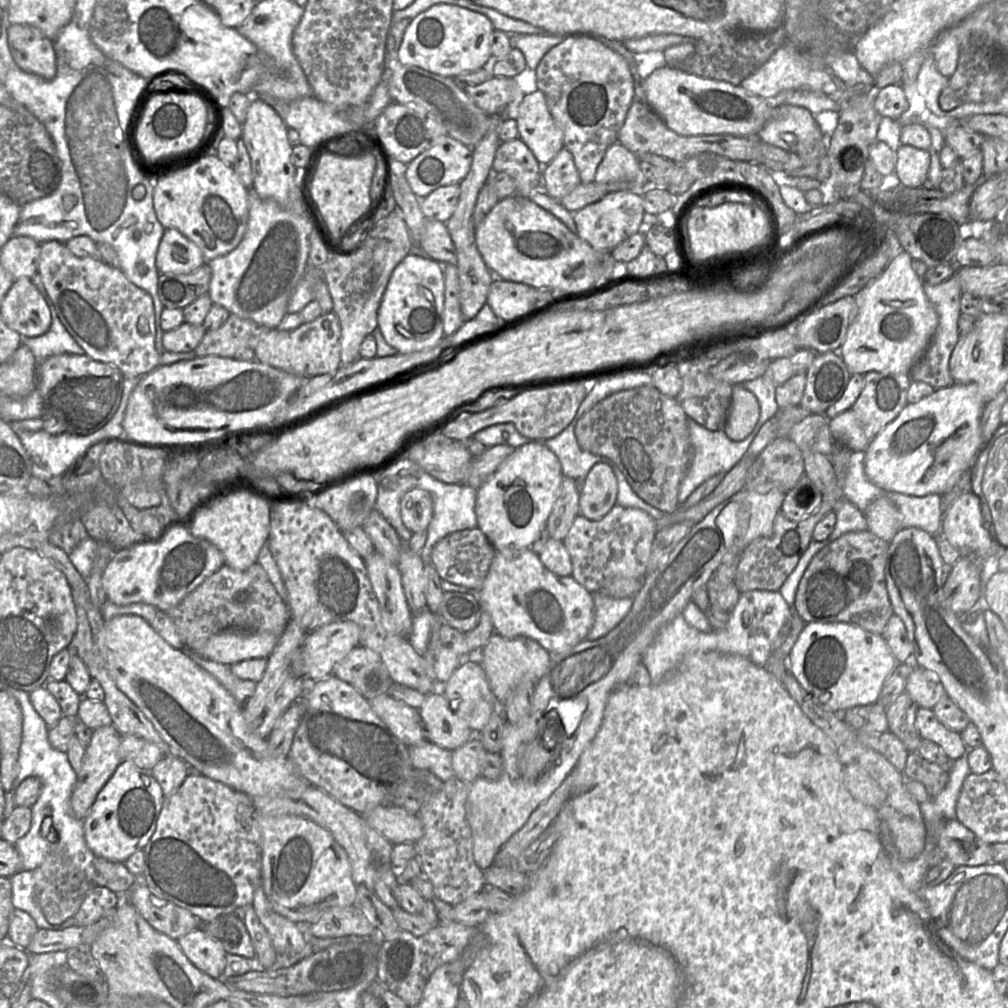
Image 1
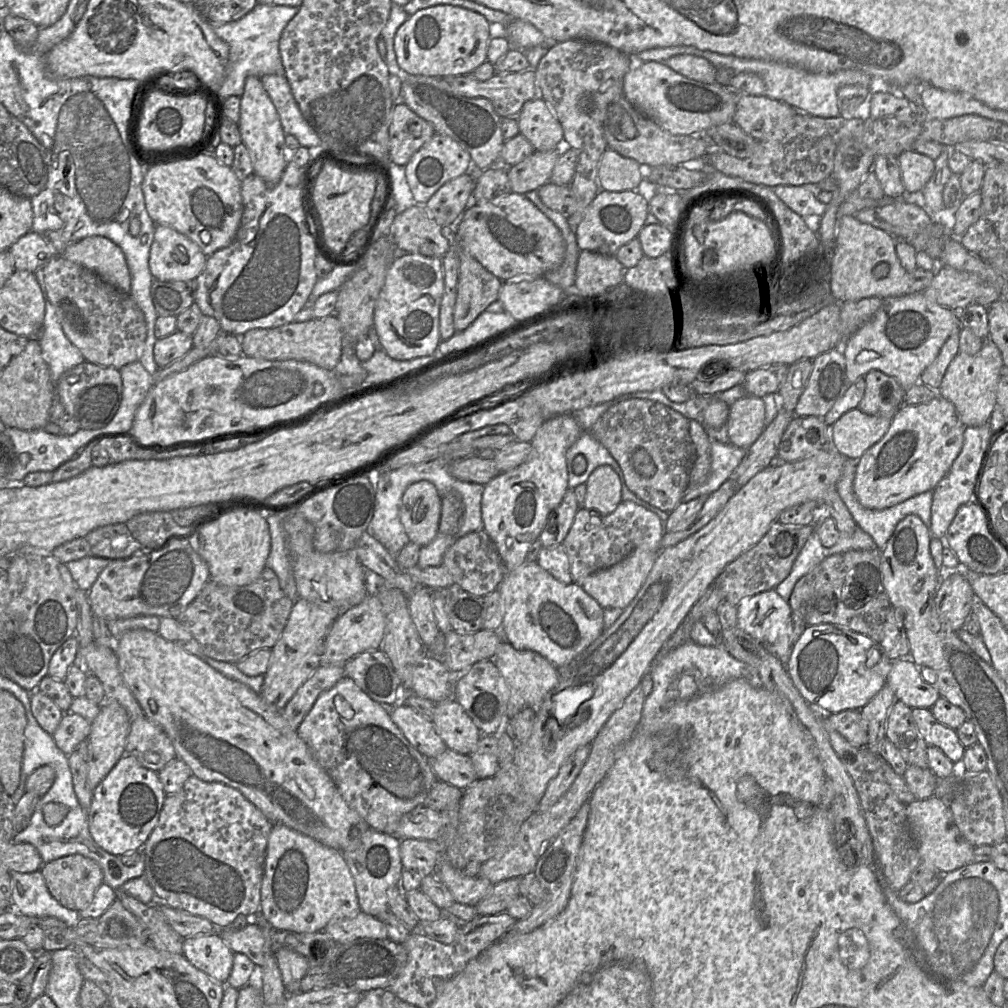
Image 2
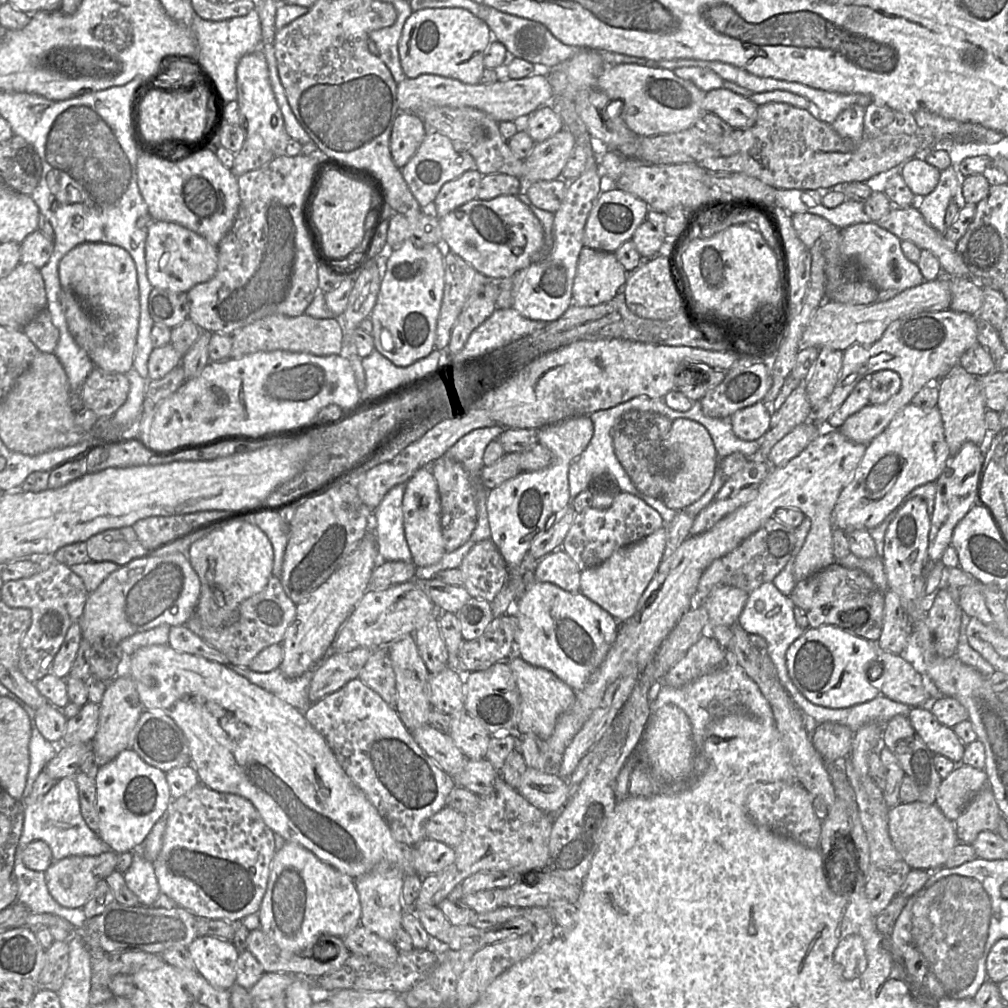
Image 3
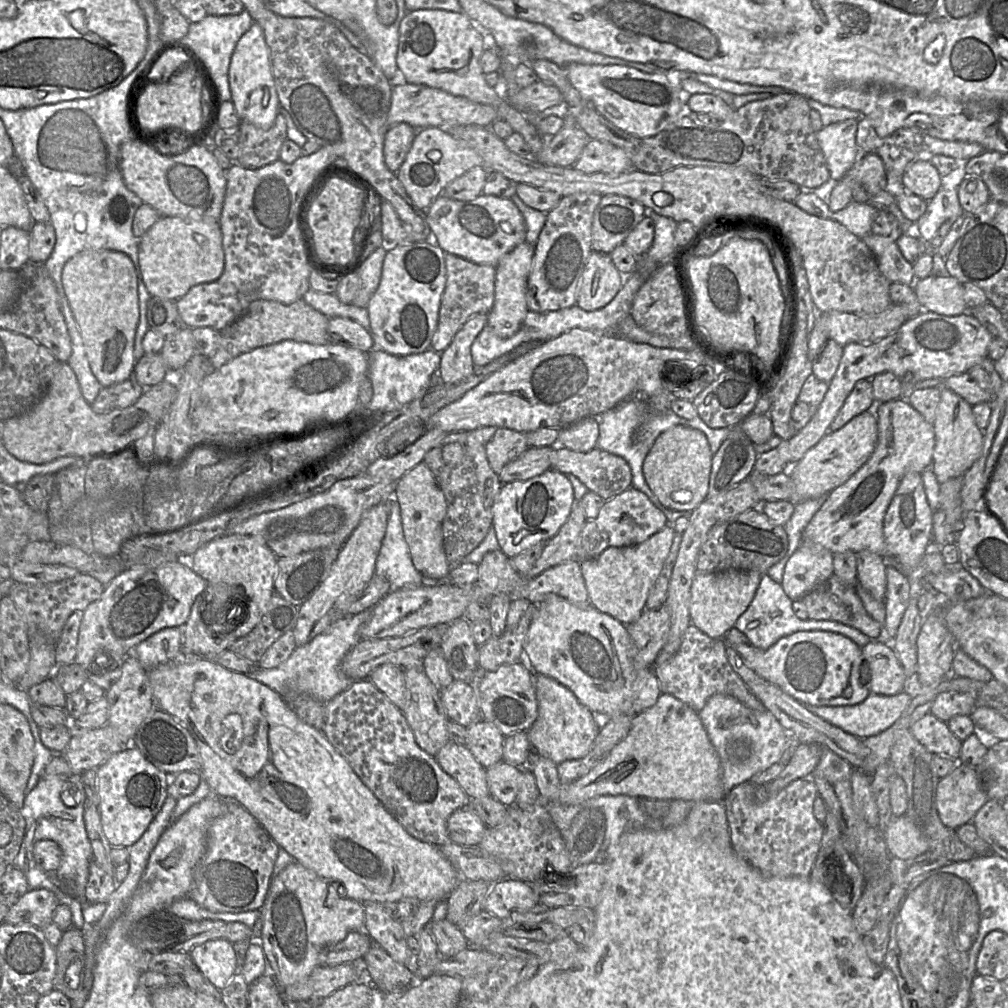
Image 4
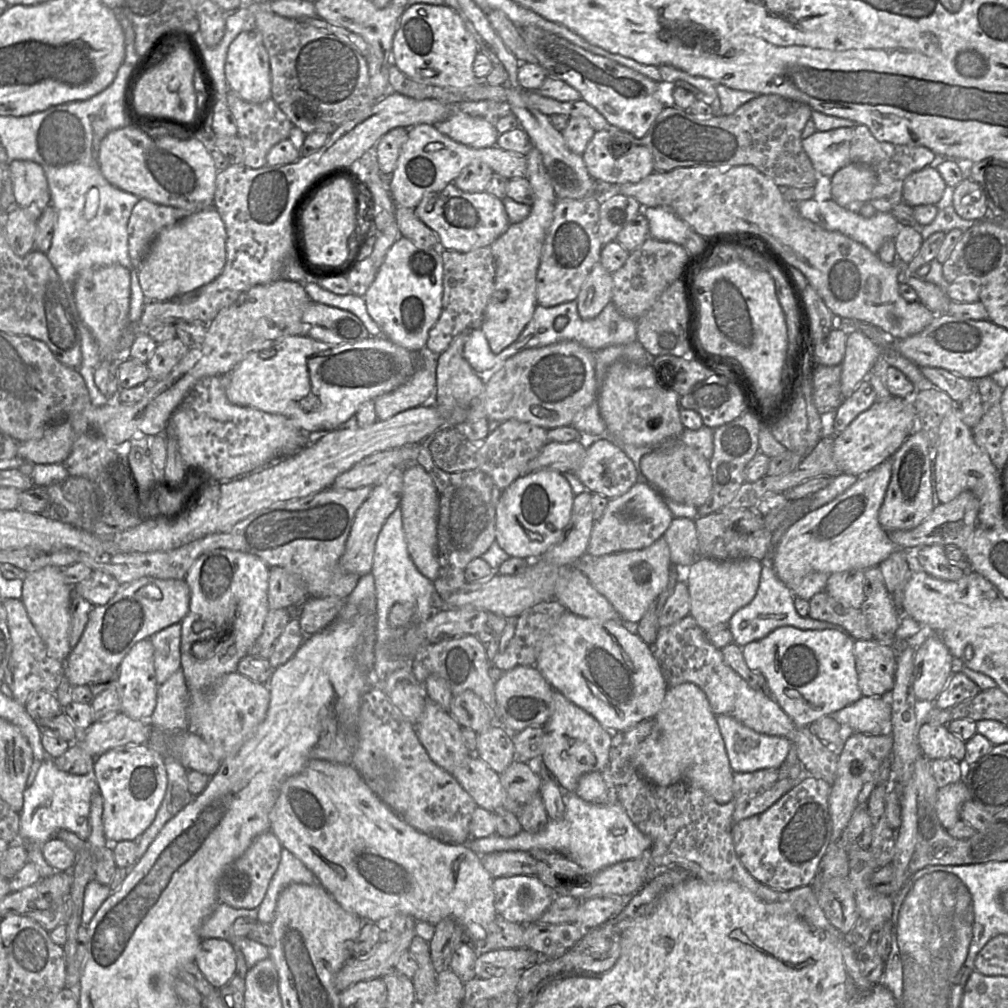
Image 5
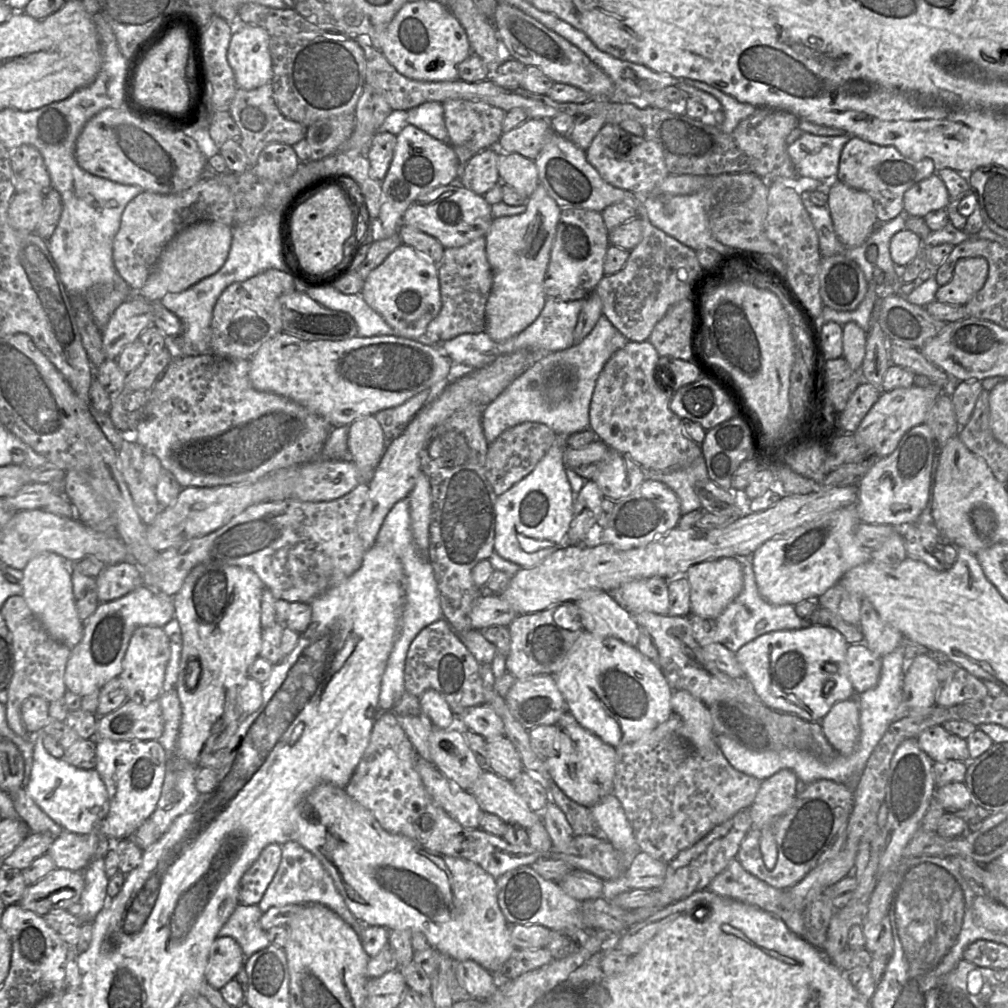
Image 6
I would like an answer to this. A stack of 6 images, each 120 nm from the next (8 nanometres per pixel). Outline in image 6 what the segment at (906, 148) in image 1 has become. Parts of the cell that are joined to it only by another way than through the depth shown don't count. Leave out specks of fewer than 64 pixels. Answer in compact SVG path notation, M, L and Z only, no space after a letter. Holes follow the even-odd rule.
M936 172L905 192L903 212L923 218L930 212L946 209L950 200L946 186Z

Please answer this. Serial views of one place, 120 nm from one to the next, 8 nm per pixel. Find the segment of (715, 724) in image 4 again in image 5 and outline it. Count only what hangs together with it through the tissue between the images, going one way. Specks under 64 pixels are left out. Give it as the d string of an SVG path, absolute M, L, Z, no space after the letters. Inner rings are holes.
M728 715L716 716L724 740L730 766L735 773L755 772L764 769L779 770L791 749L791 742L781 736L758 733Z

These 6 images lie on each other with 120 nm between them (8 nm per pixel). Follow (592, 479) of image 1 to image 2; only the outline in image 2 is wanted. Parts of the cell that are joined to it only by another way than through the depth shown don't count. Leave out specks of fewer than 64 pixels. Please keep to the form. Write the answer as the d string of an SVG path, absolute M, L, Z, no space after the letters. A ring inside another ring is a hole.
M608 465L597 467L586 483L582 507L600 514L613 512L621 500L621 485L616 472Z

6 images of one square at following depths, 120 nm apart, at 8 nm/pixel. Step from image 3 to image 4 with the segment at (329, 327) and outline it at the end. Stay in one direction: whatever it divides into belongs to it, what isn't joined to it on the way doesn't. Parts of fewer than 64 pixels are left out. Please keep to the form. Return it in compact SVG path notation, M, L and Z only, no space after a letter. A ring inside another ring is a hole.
M303 298L292 304L283 304L272 300L257 300L251 303L239 318L219 331L219 346L211 356L206 357L208 373L256 348L282 341L290 340L314 345L327 344L328 321L327 316L308 305Z

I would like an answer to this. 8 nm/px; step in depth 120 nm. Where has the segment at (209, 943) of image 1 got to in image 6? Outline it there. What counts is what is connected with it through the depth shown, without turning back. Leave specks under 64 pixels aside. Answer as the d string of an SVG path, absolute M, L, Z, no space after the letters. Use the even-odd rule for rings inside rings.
M218 936L210 948L205 978L220 990L235 978L244 963L245 956L238 942L228 936Z

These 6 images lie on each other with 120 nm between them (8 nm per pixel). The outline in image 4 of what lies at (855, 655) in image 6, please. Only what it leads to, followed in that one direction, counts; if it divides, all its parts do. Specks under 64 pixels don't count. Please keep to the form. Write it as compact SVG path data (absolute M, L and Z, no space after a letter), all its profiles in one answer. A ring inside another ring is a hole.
M871 641L861 651L860 682L871 694L893 696L905 690L906 675L894 649Z

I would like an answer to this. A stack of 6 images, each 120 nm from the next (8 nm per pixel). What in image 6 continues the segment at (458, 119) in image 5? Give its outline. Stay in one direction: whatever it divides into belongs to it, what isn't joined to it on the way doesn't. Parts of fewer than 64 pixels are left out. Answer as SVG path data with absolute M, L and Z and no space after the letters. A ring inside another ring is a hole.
M425 102L408 110L407 122L426 132L433 138L445 144L450 144L442 104L439 102Z

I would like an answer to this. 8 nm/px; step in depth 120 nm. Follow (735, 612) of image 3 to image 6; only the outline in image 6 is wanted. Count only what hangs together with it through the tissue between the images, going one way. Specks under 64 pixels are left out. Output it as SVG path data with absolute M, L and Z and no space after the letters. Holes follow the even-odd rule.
M736 558L707 560L691 566L686 577L690 584L691 613L702 618L716 618L734 601L743 589L743 569Z

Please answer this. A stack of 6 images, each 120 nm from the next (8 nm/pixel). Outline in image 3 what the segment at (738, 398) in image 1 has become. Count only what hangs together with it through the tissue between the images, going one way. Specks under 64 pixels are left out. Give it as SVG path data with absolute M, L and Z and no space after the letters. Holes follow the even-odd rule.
M759 401L736 411L730 418L732 430L739 439L755 441L769 429L771 416L763 402Z

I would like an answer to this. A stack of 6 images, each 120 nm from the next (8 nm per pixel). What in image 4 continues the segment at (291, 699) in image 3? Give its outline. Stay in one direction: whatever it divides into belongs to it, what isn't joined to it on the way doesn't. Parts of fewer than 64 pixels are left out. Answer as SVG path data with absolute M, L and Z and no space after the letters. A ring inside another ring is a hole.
M367 609L353 616L339 617L326 631L305 645L296 647L290 657L277 667L272 669L255 667L246 675L276 691L284 699L286 694L303 693L327 703L355 681L342 672L341 662L347 652L361 640L360 628L369 619L370 613L371 609Z

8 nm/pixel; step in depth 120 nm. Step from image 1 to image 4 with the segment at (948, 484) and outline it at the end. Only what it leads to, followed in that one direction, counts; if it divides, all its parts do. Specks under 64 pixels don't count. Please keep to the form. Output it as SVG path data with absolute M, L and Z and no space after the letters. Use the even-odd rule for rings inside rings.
M906 399L876 403L873 414L878 423L878 439L870 458L843 485L827 496L803 531L802 543L819 544L833 554L868 550L894 561L884 535L883 521L901 479L910 472L931 468L935 445L933 424L928 423Z

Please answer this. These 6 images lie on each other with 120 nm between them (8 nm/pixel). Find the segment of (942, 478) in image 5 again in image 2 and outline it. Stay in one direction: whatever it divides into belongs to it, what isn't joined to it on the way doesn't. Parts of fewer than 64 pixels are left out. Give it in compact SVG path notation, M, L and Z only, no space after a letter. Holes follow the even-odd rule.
M990 337L983 339L983 347L976 355L958 353L949 365L937 396L950 401L965 427L988 424L997 399L997 388L1004 364L999 348Z

